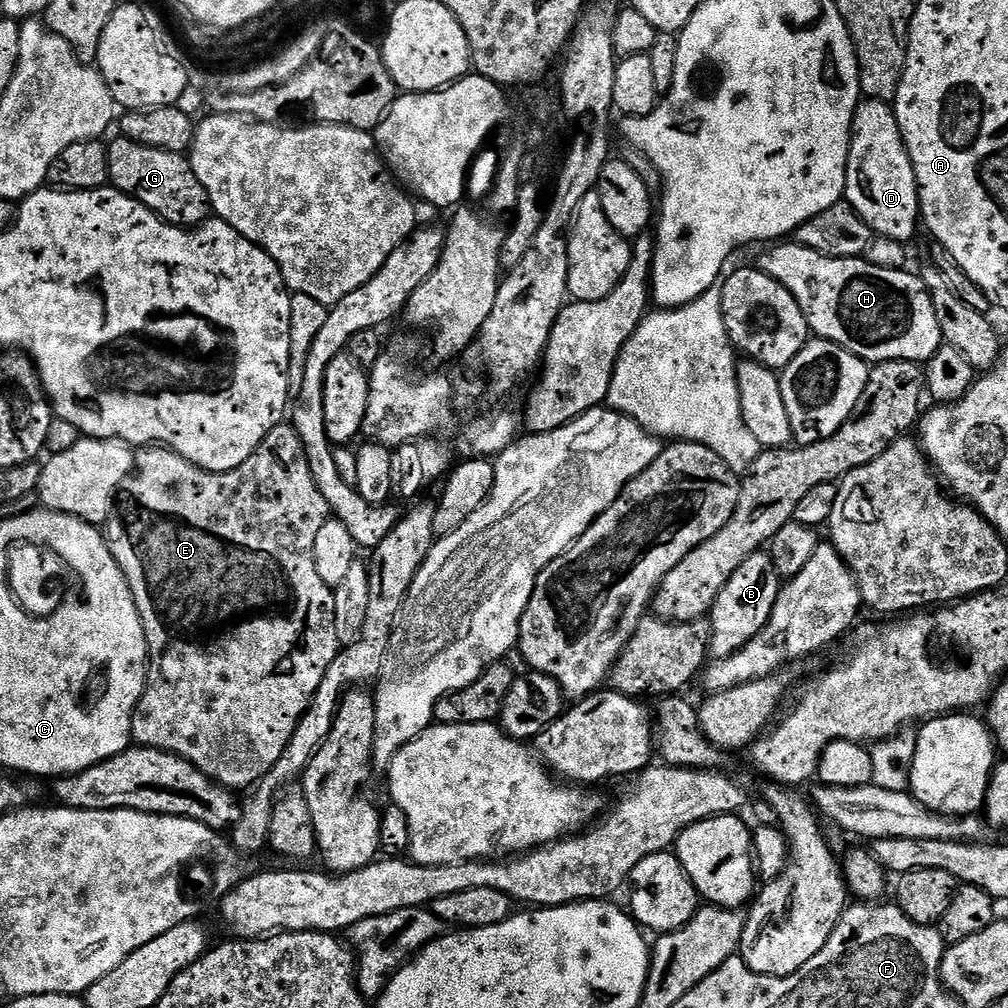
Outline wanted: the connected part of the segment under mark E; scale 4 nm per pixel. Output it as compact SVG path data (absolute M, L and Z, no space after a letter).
M291 423L275 424L266 438L262 438L258 450L254 450L254 454L250 454L242 466L229 472L207 472L205 468L191 464L163 446L144 446L136 452L132 472L120 484L116 506L103 525L102 535L114 562L118 562L130 586L144 627L144 637L148 640L148 682L132 715L132 738L139 747L157 748L181 756L202 770L202 774L229 790L251 789L259 785L266 773L276 765L278 758L282 758L326 670L336 661L336 654L342 648L335 629L333 589L318 578L318 566L314 566L314 538L318 538L318 530L322 530L329 519L328 503L314 482L302 438L298 438L298 430Z

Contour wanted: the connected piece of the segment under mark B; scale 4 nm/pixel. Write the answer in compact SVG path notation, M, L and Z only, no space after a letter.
M767 551L755 552L753 556L746 558L746 562L742 562L742 566L738 566L738 570L734 570L730 582L722 586L722 594L718 594L710 613L712 622L710 652L715 659L726 659L734 655L763 630L774 610L781 587L782 577Z

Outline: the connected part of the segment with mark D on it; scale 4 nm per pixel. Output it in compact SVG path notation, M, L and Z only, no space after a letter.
M864 98L856 107L852 119L844 200L871 226L876 236L908 242L916 227L921 227L920 195L914 166L902 142L893 105L887 100Z

